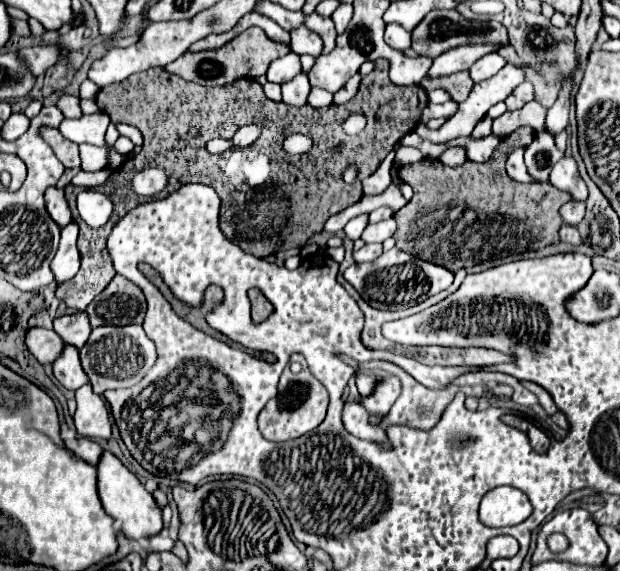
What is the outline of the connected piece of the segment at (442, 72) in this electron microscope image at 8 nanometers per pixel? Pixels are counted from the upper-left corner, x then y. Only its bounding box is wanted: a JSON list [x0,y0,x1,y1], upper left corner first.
[426,44,498,78]

